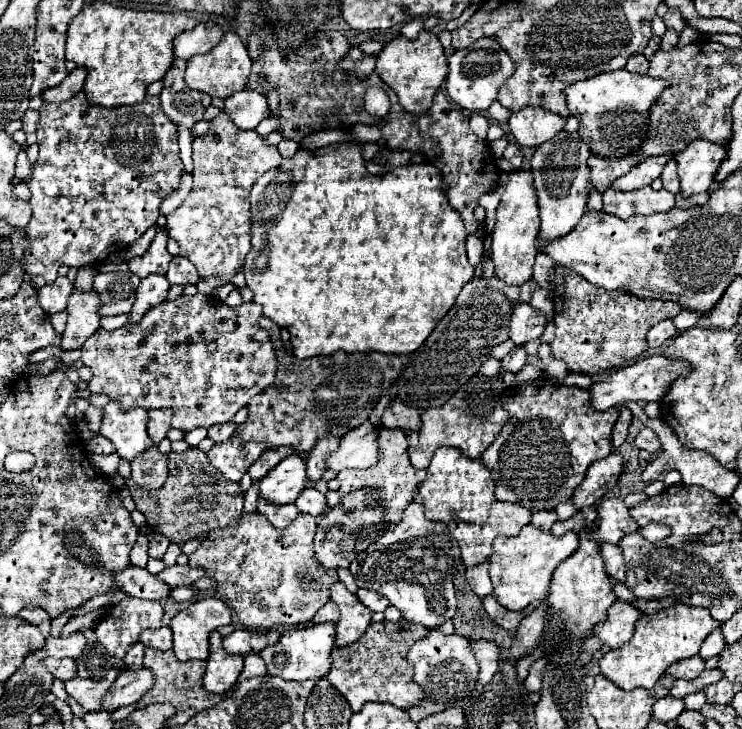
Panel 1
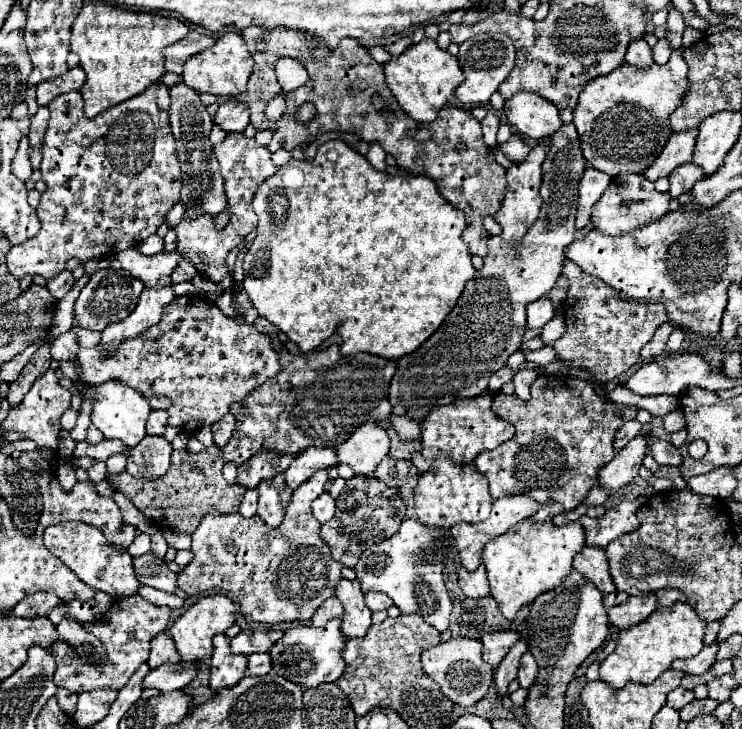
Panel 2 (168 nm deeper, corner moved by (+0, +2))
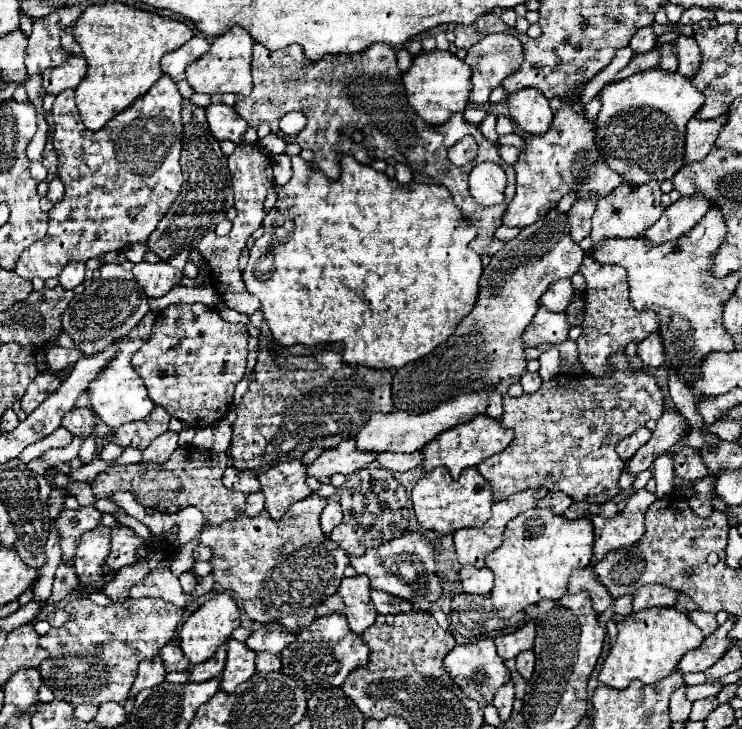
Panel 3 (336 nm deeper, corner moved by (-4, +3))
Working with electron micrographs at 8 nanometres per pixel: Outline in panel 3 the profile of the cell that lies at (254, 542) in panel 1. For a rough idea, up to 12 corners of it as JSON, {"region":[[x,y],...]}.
{"region":[[311,493],[199,539],[213,589],[295,633],[349,565]]}

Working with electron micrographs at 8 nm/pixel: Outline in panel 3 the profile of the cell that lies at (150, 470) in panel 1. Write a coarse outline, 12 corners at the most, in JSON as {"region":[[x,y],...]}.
{"region":[[167,431],[143,449],[143,465],[163,465],[177,449]]}

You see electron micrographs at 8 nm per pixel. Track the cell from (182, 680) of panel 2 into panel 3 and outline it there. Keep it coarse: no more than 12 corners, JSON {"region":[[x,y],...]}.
{"region":[[227,649],[189,669],[189,681],[209,681],[223,671]]}

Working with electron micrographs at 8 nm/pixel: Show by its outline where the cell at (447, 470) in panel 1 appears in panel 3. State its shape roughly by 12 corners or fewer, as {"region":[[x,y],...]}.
{"region":[[437,467],[415,483],[421,527],[443,535],[491,517],[491,485],[475,467]]}

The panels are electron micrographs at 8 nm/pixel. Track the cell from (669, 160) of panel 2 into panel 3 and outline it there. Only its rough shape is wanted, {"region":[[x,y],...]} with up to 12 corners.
{"region":[[723,117],[691,119],[685,133],[683,165],[701,161],[723,127]]}

